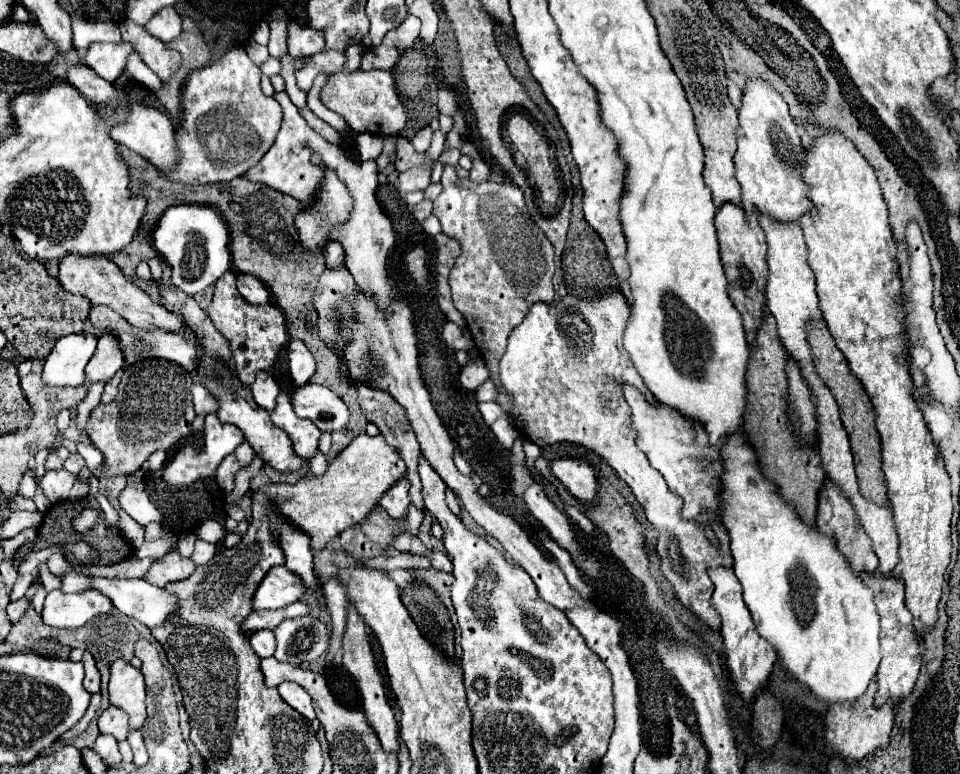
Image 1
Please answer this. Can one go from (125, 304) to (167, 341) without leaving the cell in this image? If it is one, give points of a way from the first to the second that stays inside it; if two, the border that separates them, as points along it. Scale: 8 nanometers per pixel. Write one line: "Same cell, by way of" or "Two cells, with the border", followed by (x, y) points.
Two cells, with the border (92, 306), (103, 305), (110, 308), (119, 316), (125, 318), (129, 324), (137, 328), (151, 329), (152, 327), (157, 327), (167, 332), (180, 333)

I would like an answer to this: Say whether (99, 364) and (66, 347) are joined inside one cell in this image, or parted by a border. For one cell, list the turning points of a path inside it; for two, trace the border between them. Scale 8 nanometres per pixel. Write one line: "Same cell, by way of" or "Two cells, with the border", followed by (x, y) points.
Two cells, with the border (86, 384), (85, 368), (87, 367), (89, 360), (93, 357), (95, 350), (97, 349), (98, 337)

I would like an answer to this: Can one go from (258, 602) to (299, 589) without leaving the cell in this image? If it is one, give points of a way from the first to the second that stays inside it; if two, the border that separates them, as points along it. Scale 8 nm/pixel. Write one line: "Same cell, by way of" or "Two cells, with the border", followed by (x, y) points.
Same cell, by way of (278, 598)

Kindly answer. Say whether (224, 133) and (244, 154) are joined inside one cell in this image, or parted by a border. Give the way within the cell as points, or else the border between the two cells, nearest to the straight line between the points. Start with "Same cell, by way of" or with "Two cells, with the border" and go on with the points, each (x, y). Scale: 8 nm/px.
Same cell, by way of (236, 143)

